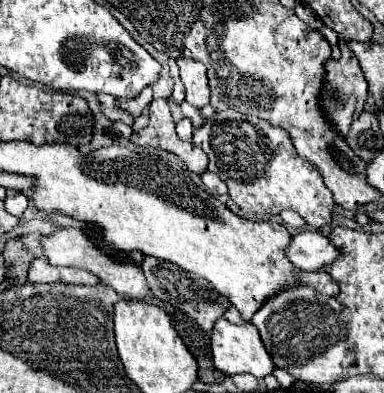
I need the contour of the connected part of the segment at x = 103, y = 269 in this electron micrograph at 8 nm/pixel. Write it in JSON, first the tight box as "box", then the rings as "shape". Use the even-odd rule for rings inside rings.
{"box":[41,228,151,298],"shape":[[[59,228],[53,234],[47,234],[41,238],[41,246],[43,246],[43,256],[47,258],[47,262],[51,266],[75,266],[75,268],[85,268],[91,274],[95,274],[103,284],[111,286],[115,292],[127,296],[127,298],[145,298],[151,294],[151,290],[147,288],[147,280],[143,276],[143,270],[137,264],[131,262],[117,262],[113,258],[109,258],[107,254],[103,254],[85,234],[81,228]]]}

